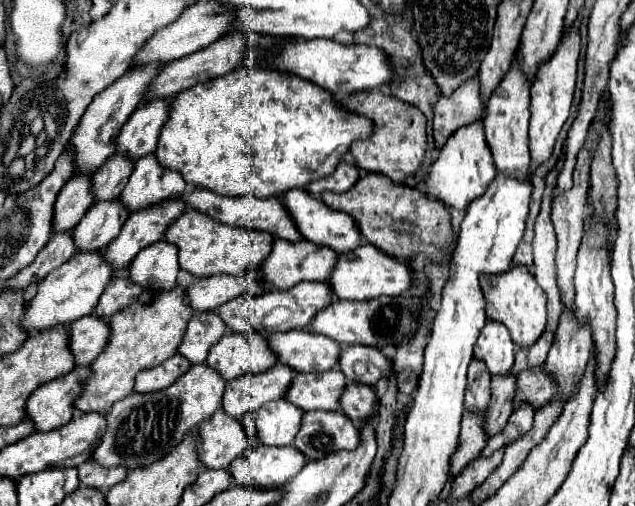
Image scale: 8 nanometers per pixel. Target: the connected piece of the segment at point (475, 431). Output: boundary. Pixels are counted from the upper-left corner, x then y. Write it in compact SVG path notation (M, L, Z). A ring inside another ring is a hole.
M464 414L462 416L462 432L460 432L460 446L454 452L450 462L452 476L458 476L466 464L480 456L486 446L486 434L482 434L482 414Z

